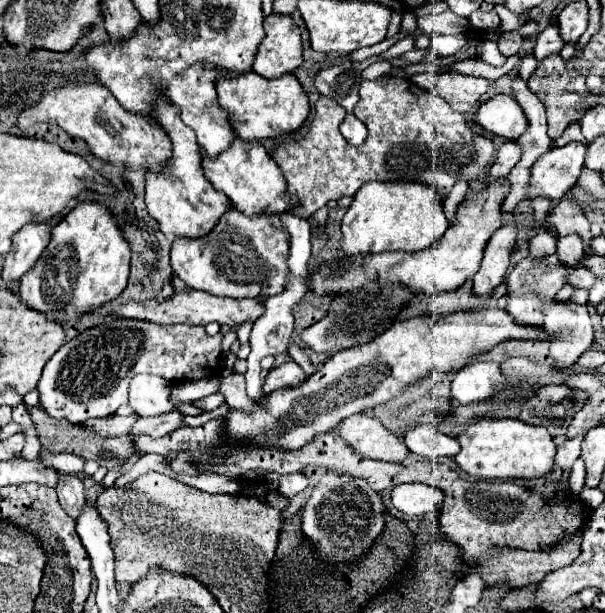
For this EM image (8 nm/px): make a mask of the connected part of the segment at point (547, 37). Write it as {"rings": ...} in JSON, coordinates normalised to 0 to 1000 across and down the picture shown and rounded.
{"rings":[[[906,42],[902,49],[896,49],[889,55],[889,65],[886,65],[886,82],[883,82],[883,91],[889,101],[896,101],[902,91],[909,88],[922,88],[929,82],[929,62],[926,62],[926,52],[919,42]]]}

